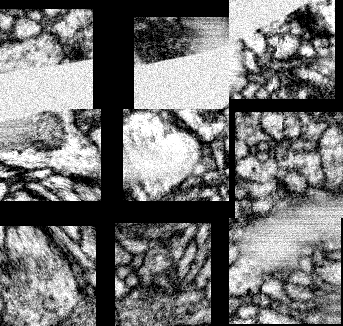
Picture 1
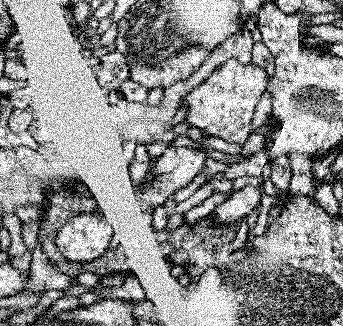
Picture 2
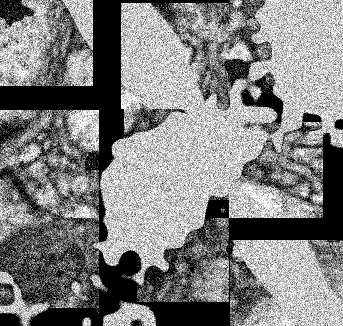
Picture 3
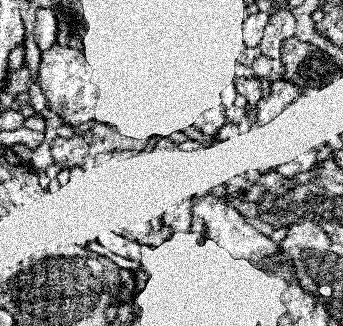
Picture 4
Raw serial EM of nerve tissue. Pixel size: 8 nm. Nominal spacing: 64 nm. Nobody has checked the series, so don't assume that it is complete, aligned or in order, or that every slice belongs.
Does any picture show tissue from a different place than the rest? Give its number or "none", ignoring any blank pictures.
none

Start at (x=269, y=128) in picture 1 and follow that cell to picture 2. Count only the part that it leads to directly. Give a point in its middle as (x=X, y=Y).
(x=22, y=98)

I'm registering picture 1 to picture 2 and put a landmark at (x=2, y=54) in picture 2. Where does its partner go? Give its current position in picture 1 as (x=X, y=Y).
(x=301, y=30)

